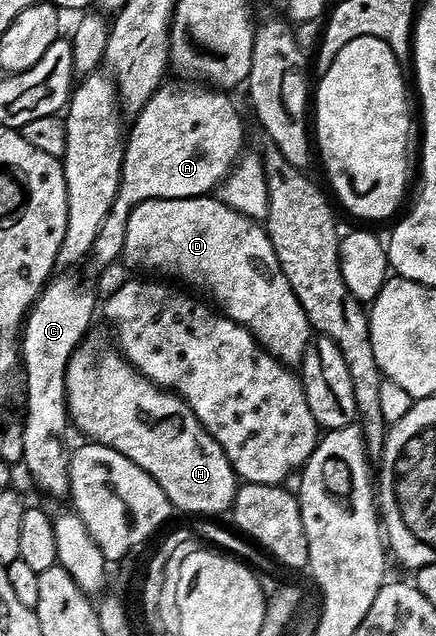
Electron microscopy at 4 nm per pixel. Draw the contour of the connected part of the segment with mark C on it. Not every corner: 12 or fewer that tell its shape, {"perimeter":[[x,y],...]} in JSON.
{"perimeter":[[76,275],[49,278],[19,336],[22,467],[68,495],[64,373],[98,311]]}

